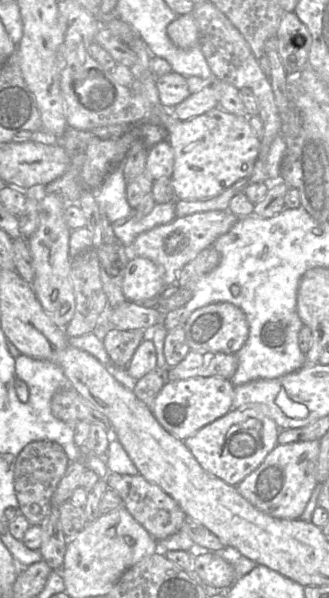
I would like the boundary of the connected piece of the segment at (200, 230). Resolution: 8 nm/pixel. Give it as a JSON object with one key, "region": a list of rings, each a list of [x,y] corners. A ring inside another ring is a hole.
{"region":[[[226,211],[198,212],[184,217],[176,217],[172,222],[157,226],[139,234],[128,248],[132,256],[147,258],[164,270],[165,286],[177,282],[179,272],[204,249],[212,246],[222,235],[229,232],[239,220],[237,216]]]}

